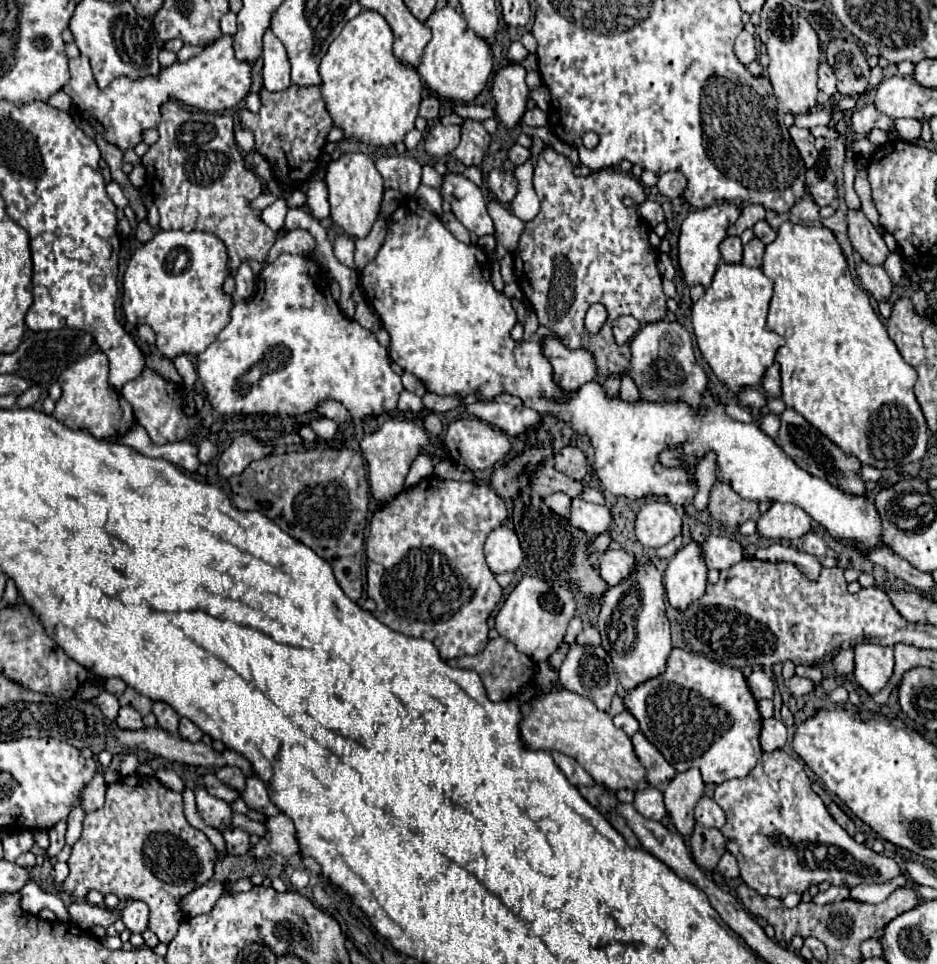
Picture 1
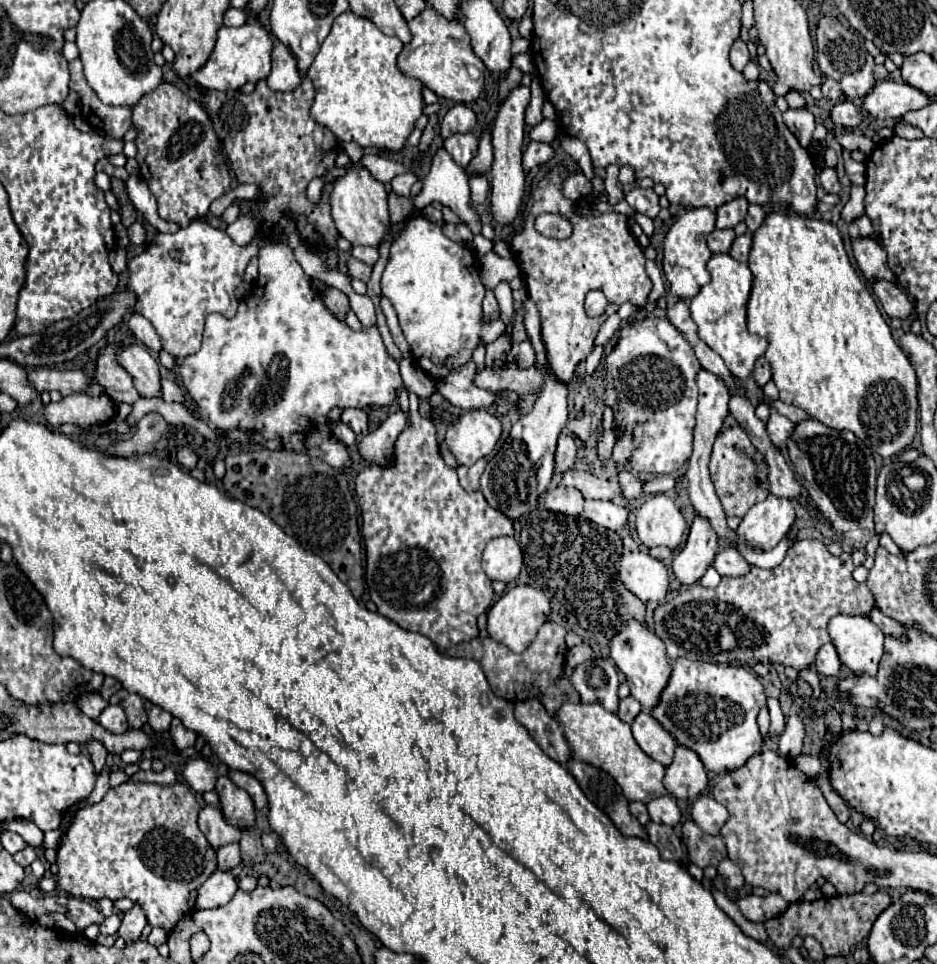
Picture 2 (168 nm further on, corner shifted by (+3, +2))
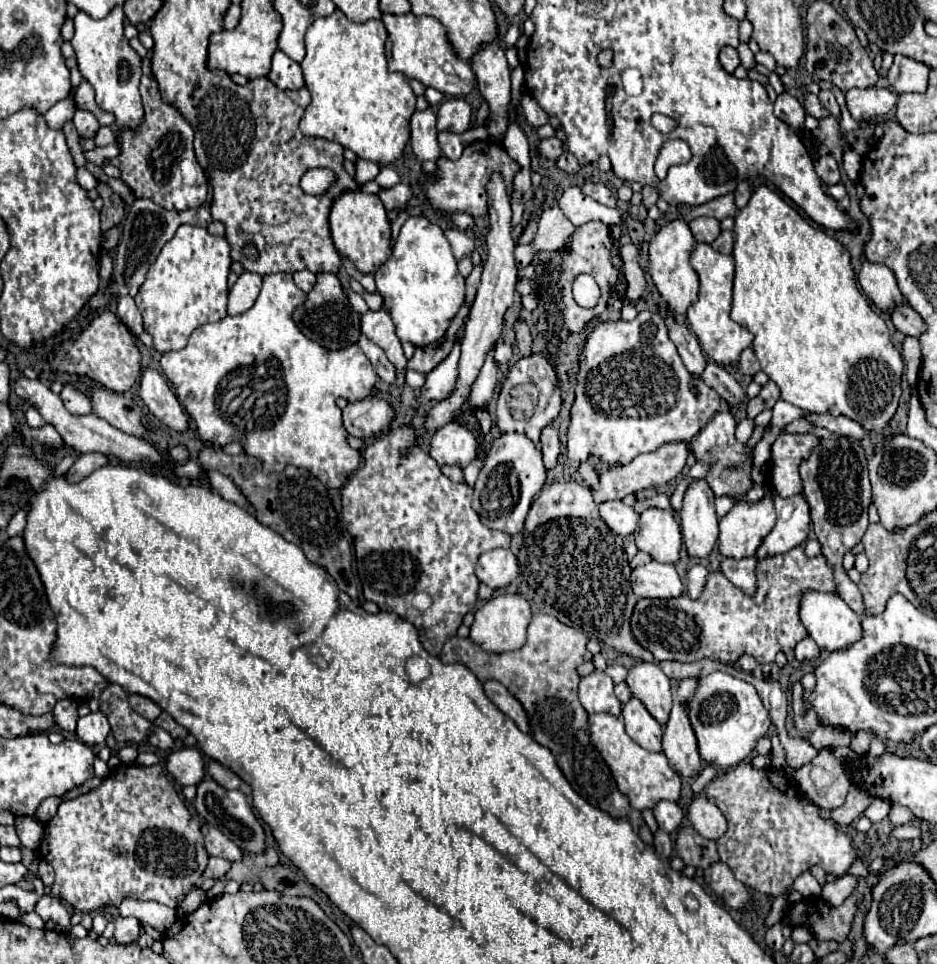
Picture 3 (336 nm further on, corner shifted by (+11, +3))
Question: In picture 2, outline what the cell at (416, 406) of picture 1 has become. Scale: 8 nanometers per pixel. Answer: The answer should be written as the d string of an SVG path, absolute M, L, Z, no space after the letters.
M410 392L410 416L406 422L406 428L400 432L400 436L394 442L394 454L392 454L392 462L380 466L380 464L368 464L358 476L356 476L356 502L360 506L362 512L362 538L366 544L366 584L370 590L370 598L372 602L378 606L378 612L390 620L394 620L398 626L410 630L410 632L418 632L424 634L426 638L430 638L434 642L434 646L440 652L446 652L450 646L456 646L460 642L468 642L472 638L478 636L478 626L476 626L476 618L478 614L486 612L492 606L492 586L490 586L490 578L484 574L480 560L482 560L482 550L486 548L486 544L492 538L498 536L512 536L512 520L506 518L502 512L494 510L492 506L488 506L488 502L484 500L484 496L480 492L466 492L460 482L458 476L452 468L448 468L440 456L440 444L436 440L436 426L428 420L422 418L418 414L418 396L414 392Z

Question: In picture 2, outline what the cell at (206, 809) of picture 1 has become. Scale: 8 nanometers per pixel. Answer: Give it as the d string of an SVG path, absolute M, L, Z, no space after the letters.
M214 806L202 808L198 816L198 826L214 850L218 850L220 846L232 844L232 842L240 842L240 830L226 824L222 812Z

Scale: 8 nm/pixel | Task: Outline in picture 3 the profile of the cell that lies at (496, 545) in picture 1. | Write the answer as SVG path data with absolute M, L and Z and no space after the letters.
M490 549L478 557L476 577L492 589L508 587L518 575L518 561L510 549Z

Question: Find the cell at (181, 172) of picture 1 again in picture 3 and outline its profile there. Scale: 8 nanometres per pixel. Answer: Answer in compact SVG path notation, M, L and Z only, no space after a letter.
M144 75L140 83L140 93L144 105L144 121L136 127L118 131L122 153L116 159L112 159L112 165L116 165L122 171L122 181L134 191L136 197L150 199L168 211L198 209L208 197L208 177L202 171L202 167L196 165L196 185L188 187L180 169L180 161L184 159L198 163L192 145L194 129L174 103L162 99L156 79Z

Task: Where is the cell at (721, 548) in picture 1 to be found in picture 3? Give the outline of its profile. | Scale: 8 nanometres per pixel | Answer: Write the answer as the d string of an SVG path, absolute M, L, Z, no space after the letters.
M724 557L720 561L720 573L724 573L738 589L744 593L754 593L756 589L756 557L744 557L744 559L730 559Z

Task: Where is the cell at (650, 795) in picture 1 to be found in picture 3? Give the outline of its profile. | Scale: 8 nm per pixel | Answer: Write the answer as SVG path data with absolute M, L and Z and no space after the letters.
M660 801L660 803L656 803L656 807L652 811L658 821L658 827L664 829L666 833L672 833L674 829L678 829L678 825L684 817L682 809L674 801Z

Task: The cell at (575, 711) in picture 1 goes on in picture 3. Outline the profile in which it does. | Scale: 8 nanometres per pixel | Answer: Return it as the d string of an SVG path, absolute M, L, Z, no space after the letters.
M610 713L588 715L588 733L590 733L594 747L598 749L598 753L610 767L620 793L624 793L630 799L630 805L634 809L638 809L638 811L652 809L662 799L668 799L668 801L680 799L680 789L682 789L680 775L674 769L670 769L664 753L652 753L652 751L646 751L640 745L636 745L628 737L624 723L618 717L614 717Z

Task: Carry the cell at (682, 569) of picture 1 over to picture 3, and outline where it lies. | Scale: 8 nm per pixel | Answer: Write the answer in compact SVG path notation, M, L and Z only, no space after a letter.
M704 479L688 487L680 511L680 525L688 557L708 557L718 539L718 519L714 511L714 493Z

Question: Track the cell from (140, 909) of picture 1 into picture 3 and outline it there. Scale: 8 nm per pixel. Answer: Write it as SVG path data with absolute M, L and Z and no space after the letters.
M118 917L116 921L116 931L114 939L116 943L132 943L140 935L140 921L134 917Z

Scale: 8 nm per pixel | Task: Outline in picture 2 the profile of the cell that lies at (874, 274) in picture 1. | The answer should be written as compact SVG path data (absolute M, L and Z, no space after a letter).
M876 280L872 284L874 294L878 296L882 308L886 310L886 314L890 318L908 318L914 314L914 306L908 300L908 296L904 294L904 290L900 290L896 284L886 282L886 280Z

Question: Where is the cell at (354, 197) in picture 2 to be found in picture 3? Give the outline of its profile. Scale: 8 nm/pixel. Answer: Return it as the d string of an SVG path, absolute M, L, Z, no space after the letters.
M350 189L338 195L330 207L330 233L340 255L346 255L358 271L376 273L376 269L390 257L390 221L378 195Z

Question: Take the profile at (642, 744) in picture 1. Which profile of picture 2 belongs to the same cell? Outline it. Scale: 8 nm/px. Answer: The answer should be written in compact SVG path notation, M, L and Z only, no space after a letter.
M640 712L632 722L632 734L638 746L660 764L668 766L674 756L674 738L652 718L650 712Z

